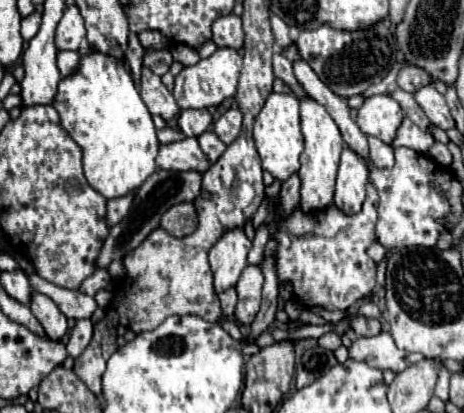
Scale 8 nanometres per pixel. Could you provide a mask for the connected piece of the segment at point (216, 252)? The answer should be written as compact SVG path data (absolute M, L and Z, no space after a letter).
M230 230L226 232L208 252L212 276L214 276L214 290L220 294L228 288L234 288L240 280L242 270L248 266L248 252L252 242L246 238L244 230Z

